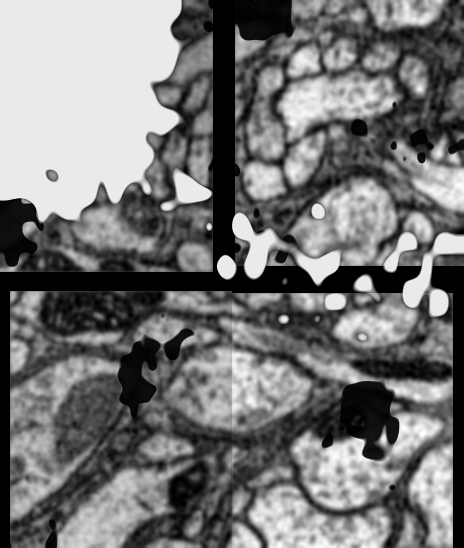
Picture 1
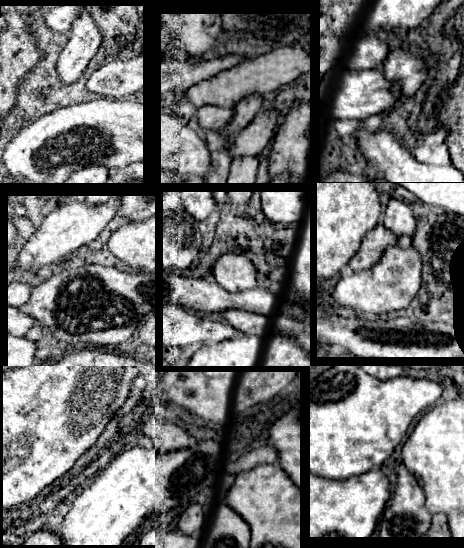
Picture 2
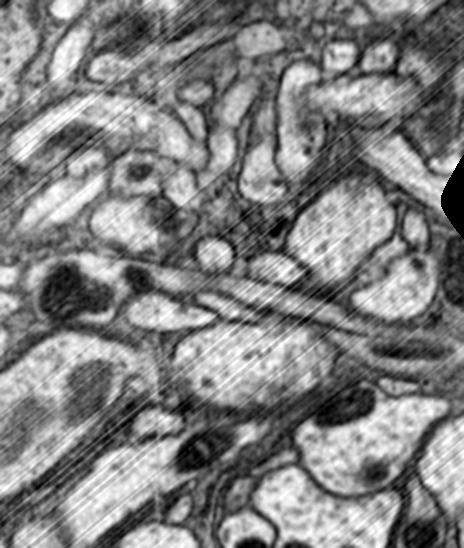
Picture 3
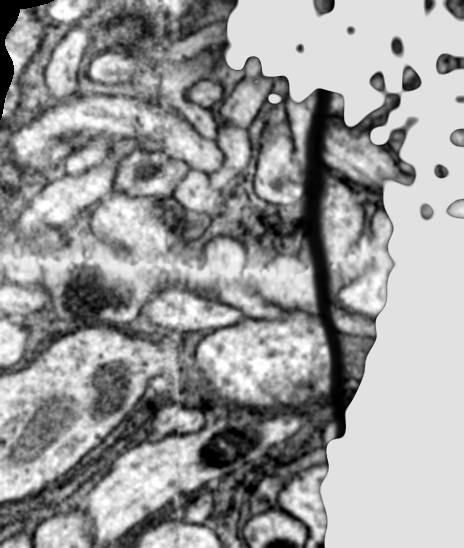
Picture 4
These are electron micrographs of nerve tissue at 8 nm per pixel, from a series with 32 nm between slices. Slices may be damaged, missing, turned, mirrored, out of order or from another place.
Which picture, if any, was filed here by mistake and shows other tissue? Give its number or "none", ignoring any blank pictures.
none

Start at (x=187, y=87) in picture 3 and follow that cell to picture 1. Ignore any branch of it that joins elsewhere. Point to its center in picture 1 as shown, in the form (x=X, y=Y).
(x=167, y=97)

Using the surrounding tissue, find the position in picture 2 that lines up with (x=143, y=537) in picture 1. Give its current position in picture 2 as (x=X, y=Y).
(x=152, y=521)

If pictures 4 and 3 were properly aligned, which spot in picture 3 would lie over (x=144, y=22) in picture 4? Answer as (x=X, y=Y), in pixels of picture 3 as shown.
(x=141, y=21)

